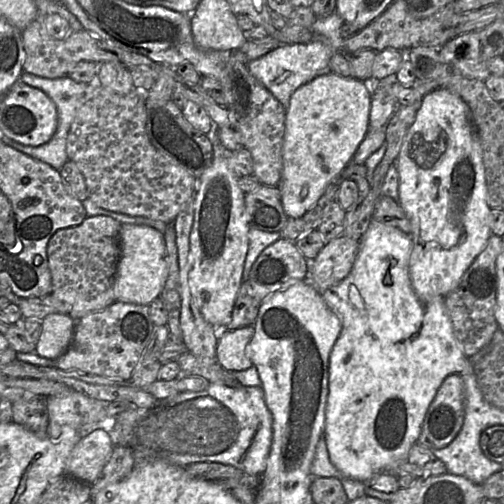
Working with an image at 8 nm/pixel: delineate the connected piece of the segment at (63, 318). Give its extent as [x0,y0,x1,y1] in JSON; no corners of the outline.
[35,314,76,360]

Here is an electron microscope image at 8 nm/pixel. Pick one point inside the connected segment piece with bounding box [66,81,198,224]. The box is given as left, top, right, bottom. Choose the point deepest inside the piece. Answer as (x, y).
(124, 173)

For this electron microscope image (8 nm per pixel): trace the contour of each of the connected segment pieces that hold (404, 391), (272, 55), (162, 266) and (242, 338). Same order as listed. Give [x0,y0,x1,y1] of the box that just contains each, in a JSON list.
[[322,218,473,483],[248,35,336,109],[113,224,168,306],[216,325,253,371]]

